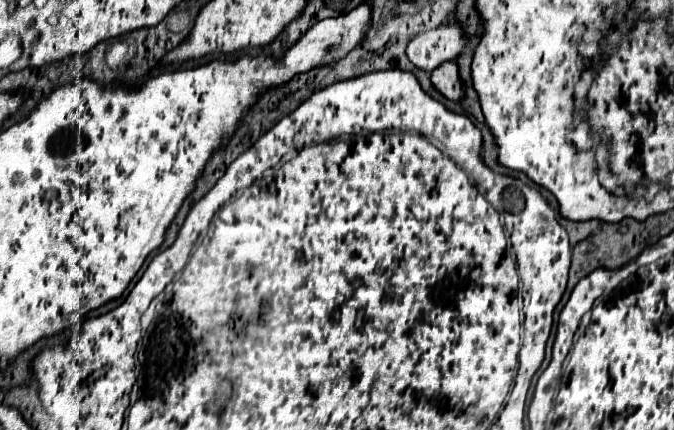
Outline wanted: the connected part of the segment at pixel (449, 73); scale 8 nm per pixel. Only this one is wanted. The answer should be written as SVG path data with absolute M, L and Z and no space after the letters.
M445 62L431 72L433 86L449 100L459 102L465 96L465 84L459 76L459 66L455 62Z

